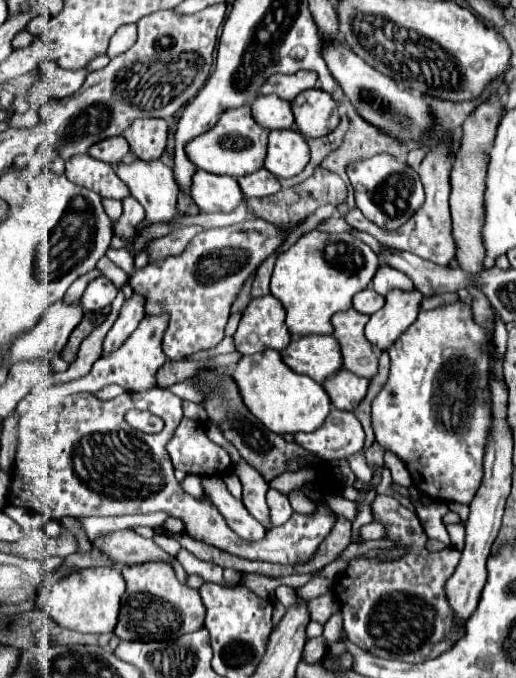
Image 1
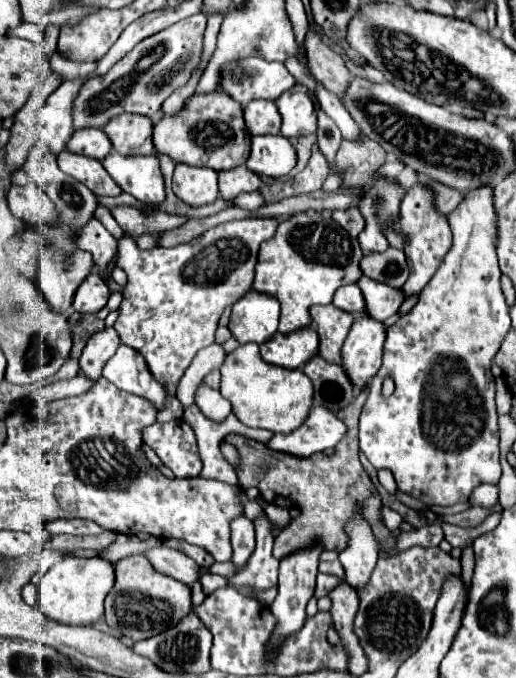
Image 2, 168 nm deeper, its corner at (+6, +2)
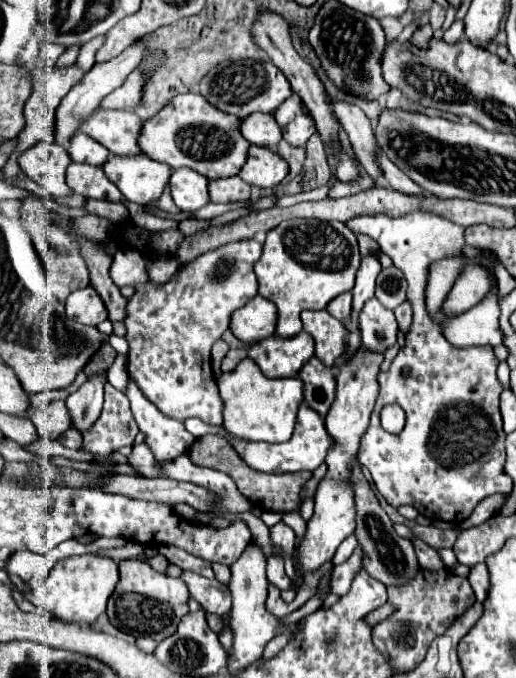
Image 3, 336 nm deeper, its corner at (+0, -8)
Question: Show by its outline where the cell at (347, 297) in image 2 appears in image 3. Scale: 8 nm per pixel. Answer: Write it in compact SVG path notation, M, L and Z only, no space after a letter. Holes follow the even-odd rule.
M343 293L343 295L339 295L339 297L335 297L335 299L331 299L331 303L325 307L333 317L337 317L337 319L347 319L349 317L349 313L351 313L351 293Z

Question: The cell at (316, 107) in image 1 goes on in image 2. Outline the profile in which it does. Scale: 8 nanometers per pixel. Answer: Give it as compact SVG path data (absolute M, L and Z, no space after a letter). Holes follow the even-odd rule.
M295 85L293 89L285 91L275 103L283 119L281 135L301 137L317 131L319 103L305 85Z

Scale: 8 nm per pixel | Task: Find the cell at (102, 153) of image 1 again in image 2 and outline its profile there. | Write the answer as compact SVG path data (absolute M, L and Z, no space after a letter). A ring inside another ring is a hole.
M79 129L67 143L67 149L85 157L105 159L111 153L111 141L101 129Z

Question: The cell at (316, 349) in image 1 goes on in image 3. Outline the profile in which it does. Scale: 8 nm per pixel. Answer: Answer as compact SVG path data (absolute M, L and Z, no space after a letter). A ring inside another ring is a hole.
M301 331L291 339L271 335L249 345L247 355L257 363L265 377L297 377L299 369L313 357L315 343L311 335Z

